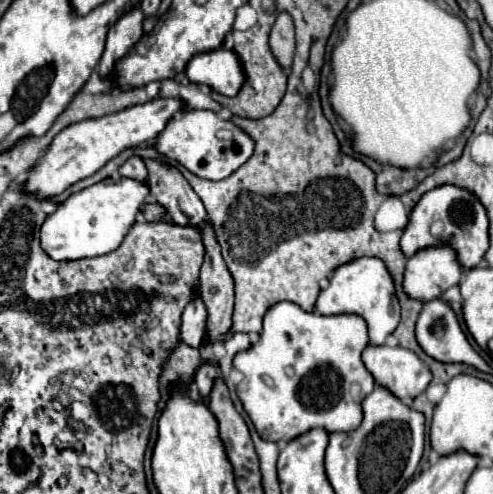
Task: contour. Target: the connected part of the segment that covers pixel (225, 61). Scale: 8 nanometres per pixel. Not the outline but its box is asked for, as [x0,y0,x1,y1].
[186,48,246,96]

